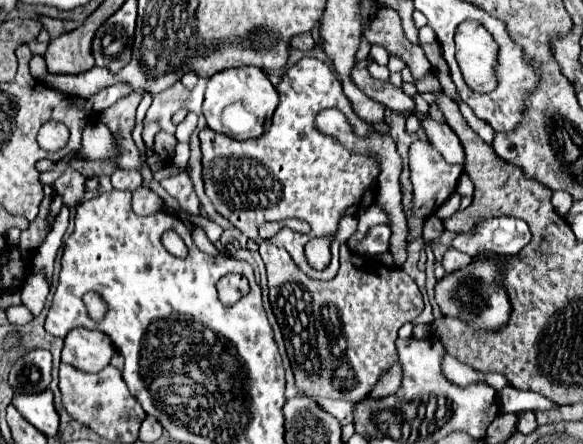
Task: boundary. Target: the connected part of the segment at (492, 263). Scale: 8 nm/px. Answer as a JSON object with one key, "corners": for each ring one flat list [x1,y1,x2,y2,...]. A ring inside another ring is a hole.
{"corners":[[488,256,472,260,468,266,454,270,452,274,444,276,434,286,436,304,440,306,444,316,460,318,472,328,480,328,486,332,498,332,502,330,510,320,510,300,506,294,506,288,502,284,502,270,504,270,504,258,502,256]]}

